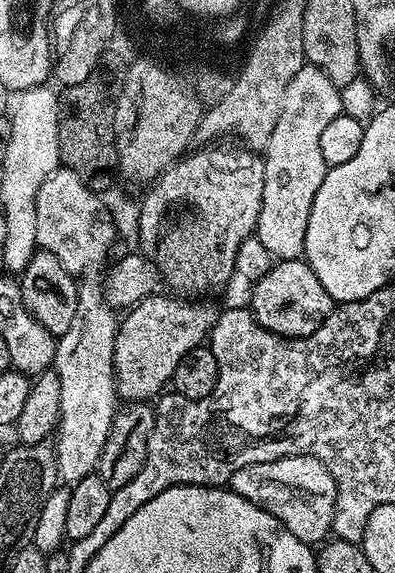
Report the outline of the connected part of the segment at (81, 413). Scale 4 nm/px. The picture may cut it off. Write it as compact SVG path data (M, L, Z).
M97 280L85 281L78 287L76 319L72 319L72 327L57 338L52 366L53 373L60 379L60 415L52 448L58 480L71 487L97 470L108 431L120 405L114 387L114 344L119 318L103 297L101 284Z

